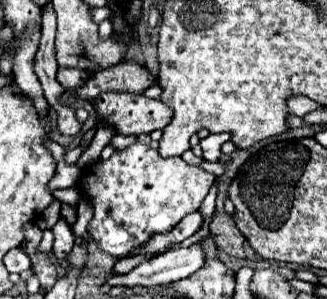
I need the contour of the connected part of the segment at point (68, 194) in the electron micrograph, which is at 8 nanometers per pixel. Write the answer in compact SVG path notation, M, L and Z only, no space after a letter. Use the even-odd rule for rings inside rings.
M71 187L63 190L56 190L53 192L53 197L58 199L62 203L69 203L71 206L76 207L77 203L82 198L82 194L80 193L77 187Z

